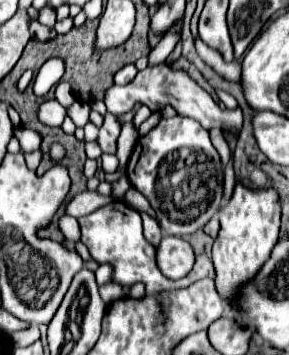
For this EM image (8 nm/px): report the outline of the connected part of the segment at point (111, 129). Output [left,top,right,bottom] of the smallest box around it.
[98,114,120,154]

